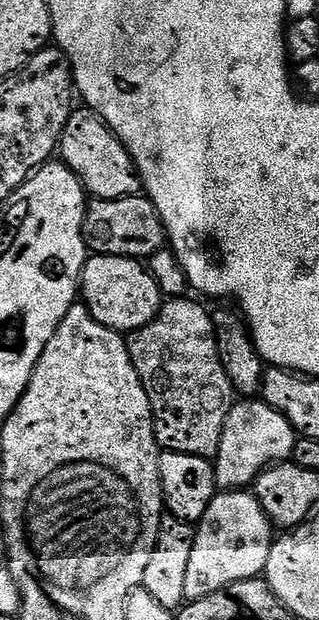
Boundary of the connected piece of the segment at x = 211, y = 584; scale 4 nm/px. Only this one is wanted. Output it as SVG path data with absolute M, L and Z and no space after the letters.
M221 490L195 528L194 550L186 573L186 600L210 597L210 593L218 593L238 581L263 576L274 542L274 528L251 490Z

